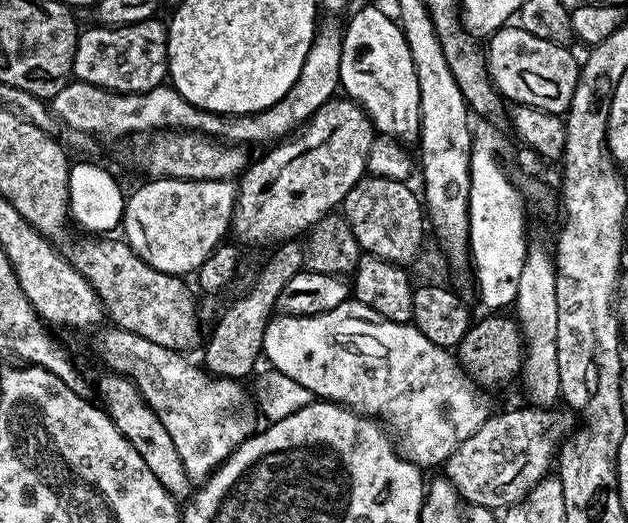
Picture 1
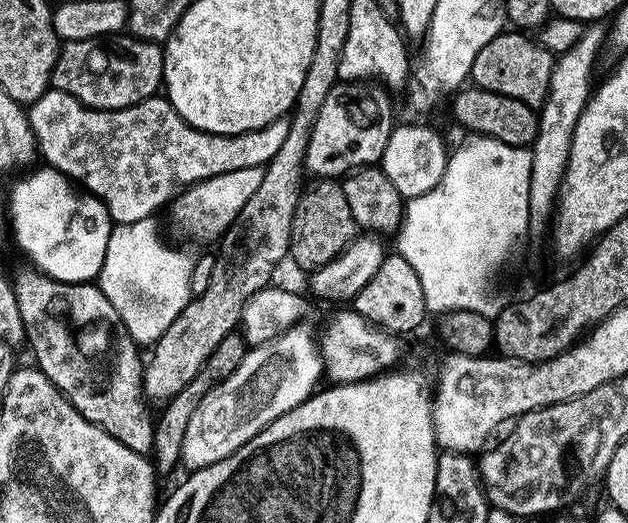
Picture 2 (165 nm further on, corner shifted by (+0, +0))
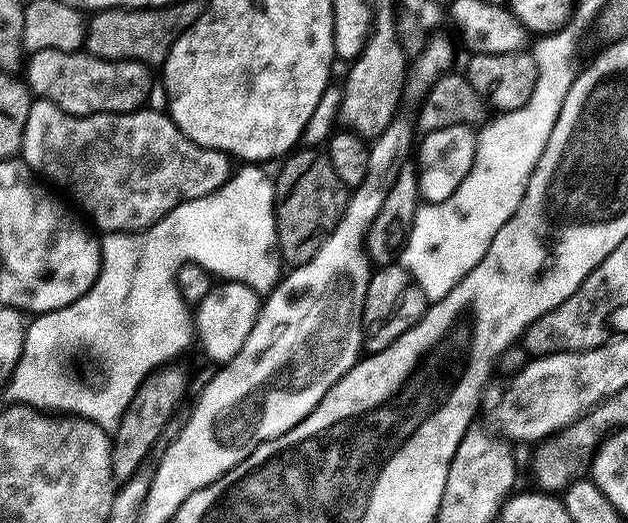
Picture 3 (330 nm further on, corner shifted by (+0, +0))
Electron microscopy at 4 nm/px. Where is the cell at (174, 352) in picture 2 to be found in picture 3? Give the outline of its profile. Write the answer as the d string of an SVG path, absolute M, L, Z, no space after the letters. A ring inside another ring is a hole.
M161 366L152 372L138 386L130 406L122 414L120 425L116 427L112 442L112 473L117 481L123 482L138 470L142 458L150 454L150 446L158 442L158 434L162 434L162 426L177 415L180 403L188 392L188 376L180 368Z

